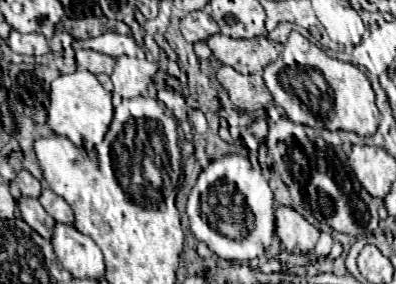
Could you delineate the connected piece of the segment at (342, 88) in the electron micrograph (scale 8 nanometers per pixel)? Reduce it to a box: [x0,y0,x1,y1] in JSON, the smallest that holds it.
[263,32,377,138]

